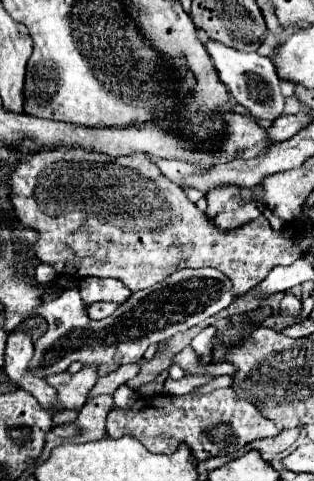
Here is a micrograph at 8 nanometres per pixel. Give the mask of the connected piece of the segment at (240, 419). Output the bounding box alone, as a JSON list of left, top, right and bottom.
[107,389,279,461]

